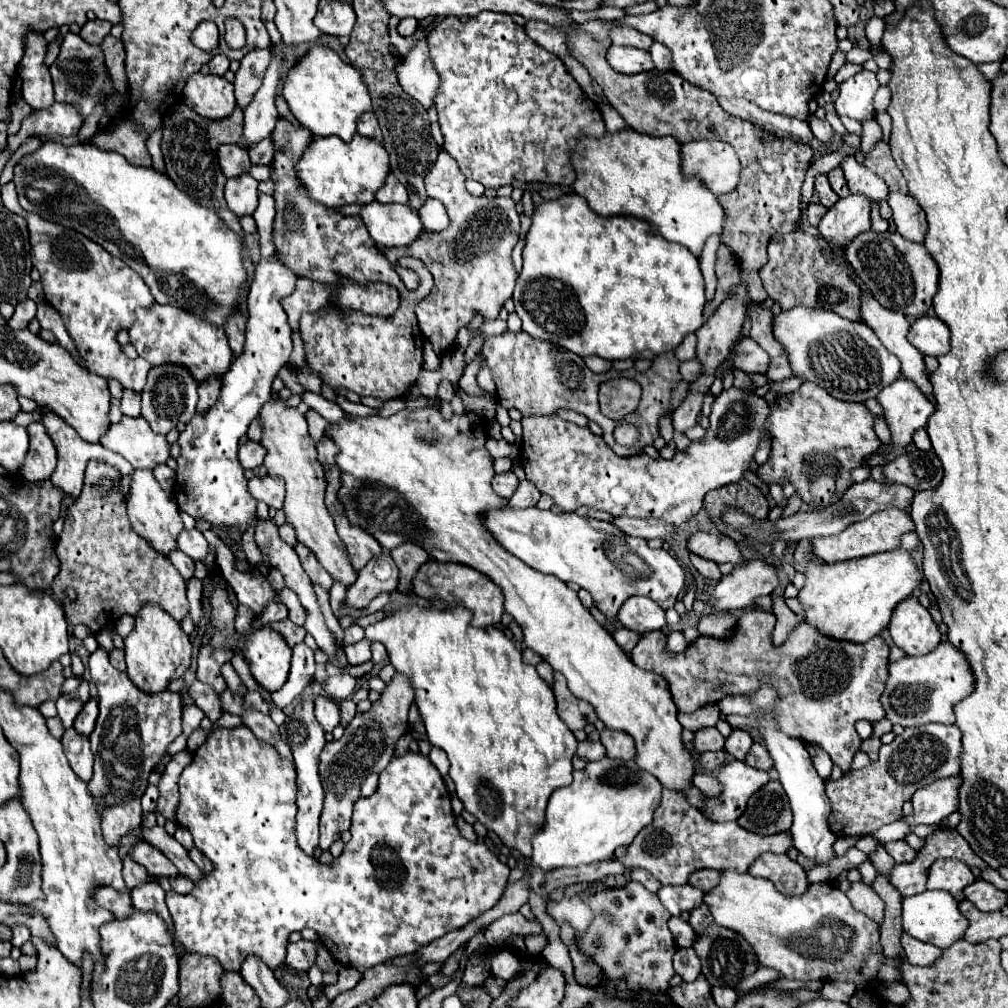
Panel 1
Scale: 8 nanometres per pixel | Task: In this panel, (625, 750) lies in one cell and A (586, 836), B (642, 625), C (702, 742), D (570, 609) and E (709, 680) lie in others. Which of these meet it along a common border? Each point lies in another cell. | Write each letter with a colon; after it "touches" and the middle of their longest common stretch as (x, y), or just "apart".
A: touches (619, 759)
B: apart
C: apart
D: touches (628, 734)
E: apart

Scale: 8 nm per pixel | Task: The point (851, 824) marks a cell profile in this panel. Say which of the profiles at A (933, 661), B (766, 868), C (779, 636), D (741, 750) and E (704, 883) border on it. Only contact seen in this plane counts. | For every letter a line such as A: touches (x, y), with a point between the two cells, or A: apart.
A: touches (928, 723)
B: apart
C: apart
D: apart
E: apart

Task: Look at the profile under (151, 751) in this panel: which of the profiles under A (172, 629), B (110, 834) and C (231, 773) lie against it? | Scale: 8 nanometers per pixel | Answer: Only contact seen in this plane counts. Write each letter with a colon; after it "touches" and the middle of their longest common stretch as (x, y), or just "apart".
A: touches (140, 688)
B: touches (121, 801)
C: apart

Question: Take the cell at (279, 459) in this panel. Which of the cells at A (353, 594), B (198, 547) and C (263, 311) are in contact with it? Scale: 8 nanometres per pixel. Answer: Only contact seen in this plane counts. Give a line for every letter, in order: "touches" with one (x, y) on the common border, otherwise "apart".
A: touches (354, 581)
B: apart
C: touches (263, 404)

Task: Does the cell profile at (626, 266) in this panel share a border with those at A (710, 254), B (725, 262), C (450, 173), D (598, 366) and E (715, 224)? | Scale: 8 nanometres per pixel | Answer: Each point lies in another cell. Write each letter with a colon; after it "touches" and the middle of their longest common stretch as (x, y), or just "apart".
A: touches (703, 279)
B: touches (703, 310)
C: touches (514, 287)
D: touches (597, 356)
E: touches (636, 218)

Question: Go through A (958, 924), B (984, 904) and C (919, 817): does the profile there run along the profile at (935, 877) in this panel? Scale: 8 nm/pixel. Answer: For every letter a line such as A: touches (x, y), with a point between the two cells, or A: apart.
A: touches (946, 892)
B: touches (965, 886)
C: apart

